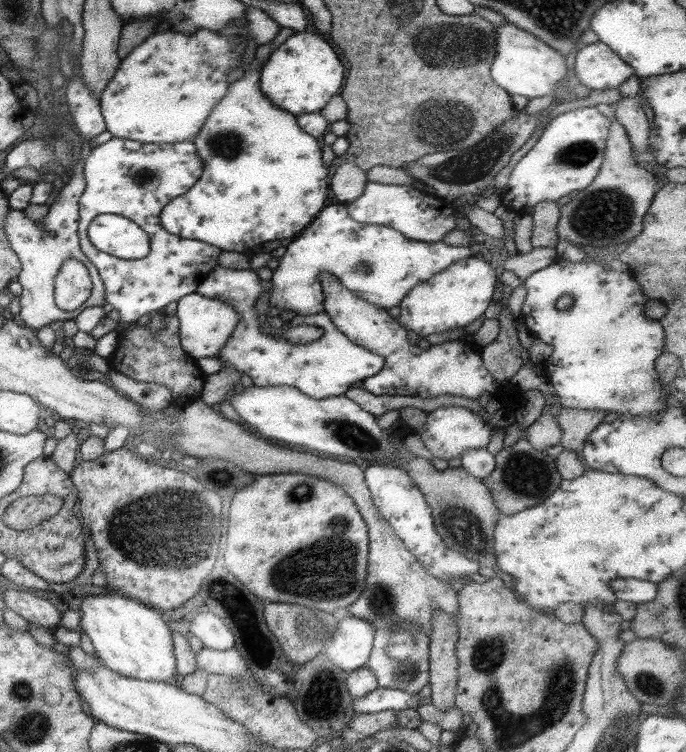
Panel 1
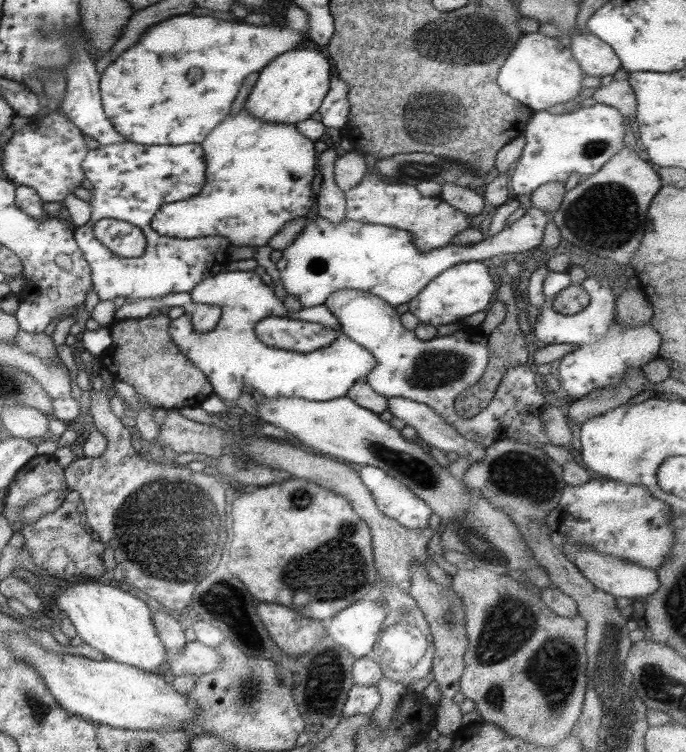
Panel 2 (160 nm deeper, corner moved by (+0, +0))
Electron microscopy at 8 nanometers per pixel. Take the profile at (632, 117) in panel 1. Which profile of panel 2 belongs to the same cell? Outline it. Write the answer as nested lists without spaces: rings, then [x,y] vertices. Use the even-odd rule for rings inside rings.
[[[628,79],[612,80],[606,86],[597,86],[592,98],[599,104],[616,108],[623,116],[635,112],[635,95]]]

